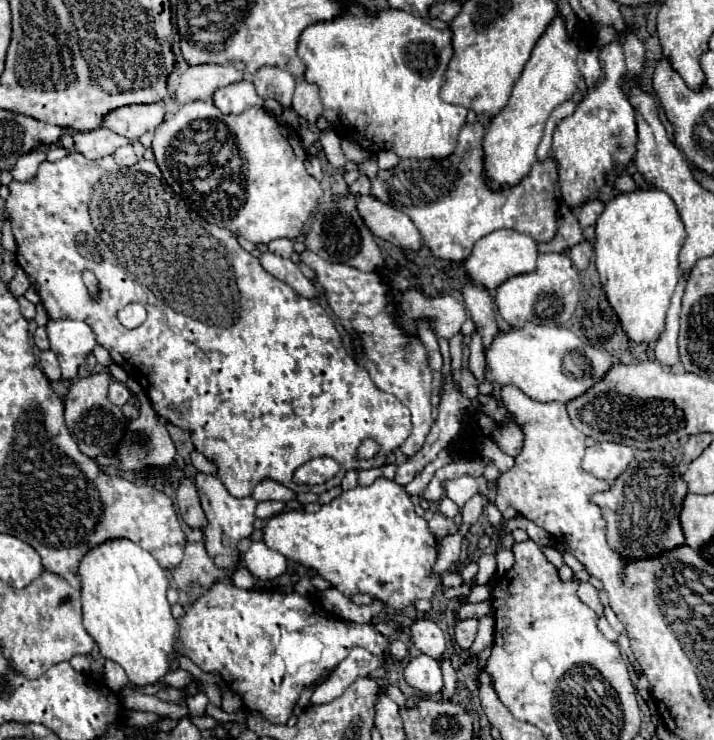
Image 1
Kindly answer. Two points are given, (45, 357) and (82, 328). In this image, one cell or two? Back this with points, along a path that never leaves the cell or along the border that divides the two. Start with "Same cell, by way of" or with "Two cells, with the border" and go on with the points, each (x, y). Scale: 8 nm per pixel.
Two cells, with the border (49, 349), (52, 350), (52, 352), (54, 352), (54, 354), (56, 354), (56, 356), (58, 357), (59, 365), (61, 366), (61, 380)

